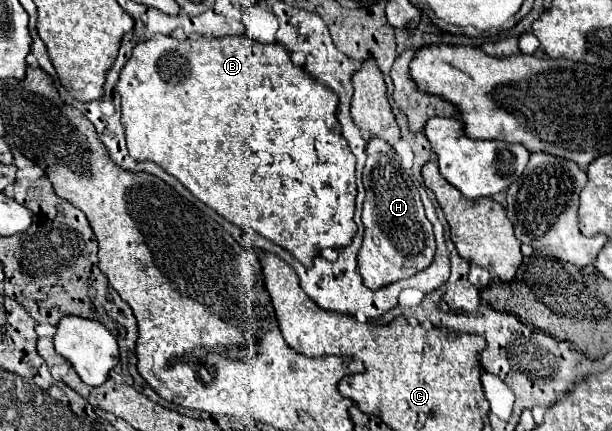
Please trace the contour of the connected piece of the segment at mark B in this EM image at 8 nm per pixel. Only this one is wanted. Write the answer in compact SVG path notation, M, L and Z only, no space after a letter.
M154 35L148 41L140 41L132 49L132 57L120 71L120 79L116 83L116 91L122 97L122 123L126 129L128 151L136 161L152 161L160 165L164 171L174 175L196 199L212 207L226 221L238 225L240 229L250 229L260 233L262 237L286 247L304 267L312 265L312 259L326 247L338 249L348 247L358 231L354 223L354 203L356 203L356 157L352 155L346 139L340 133L340 125L336 119L338 95L328 87L320 85L316 79L308 77L302 67L296 67L290 61L288 51L278 43L256 43L248 39L248 35L236 37L220 37L220 39L186 39L178 41L170 35Z

